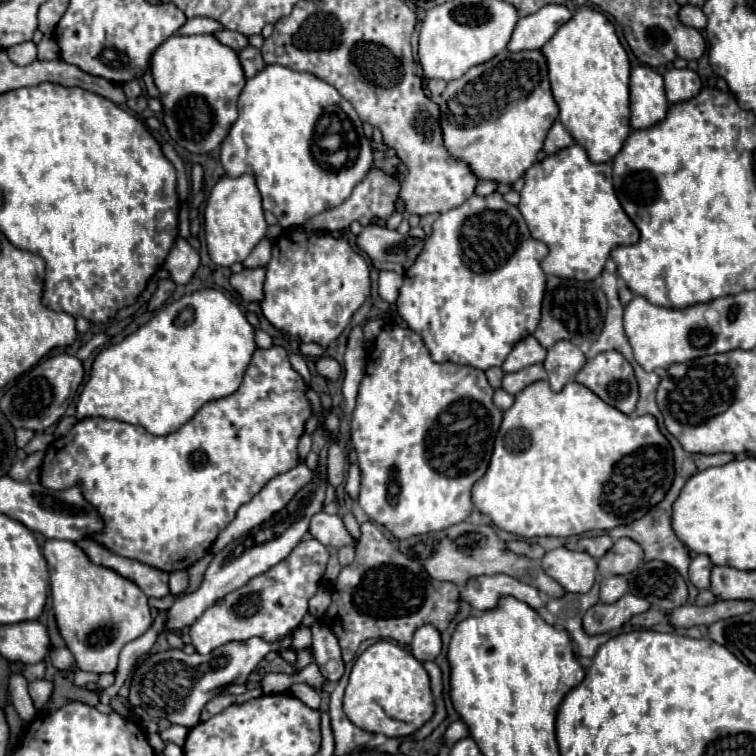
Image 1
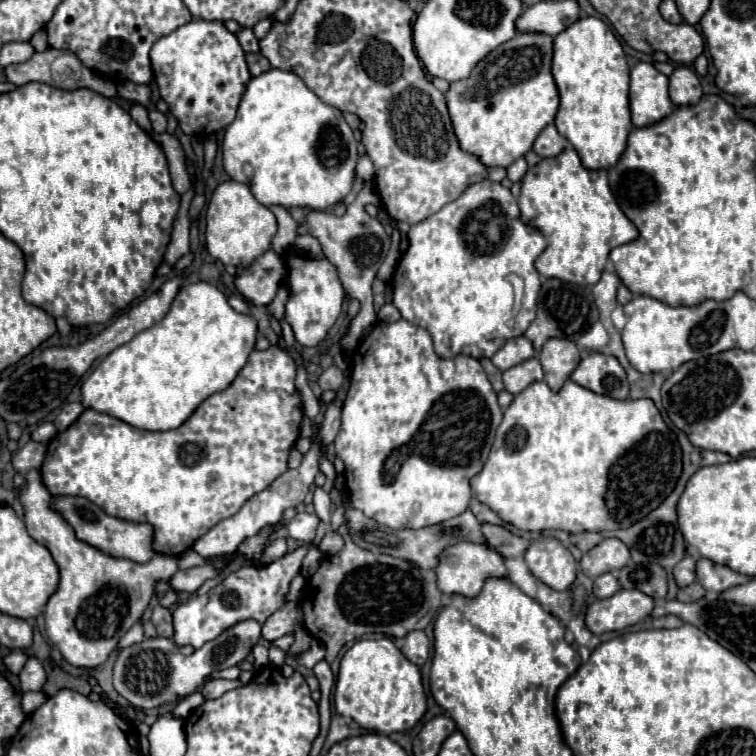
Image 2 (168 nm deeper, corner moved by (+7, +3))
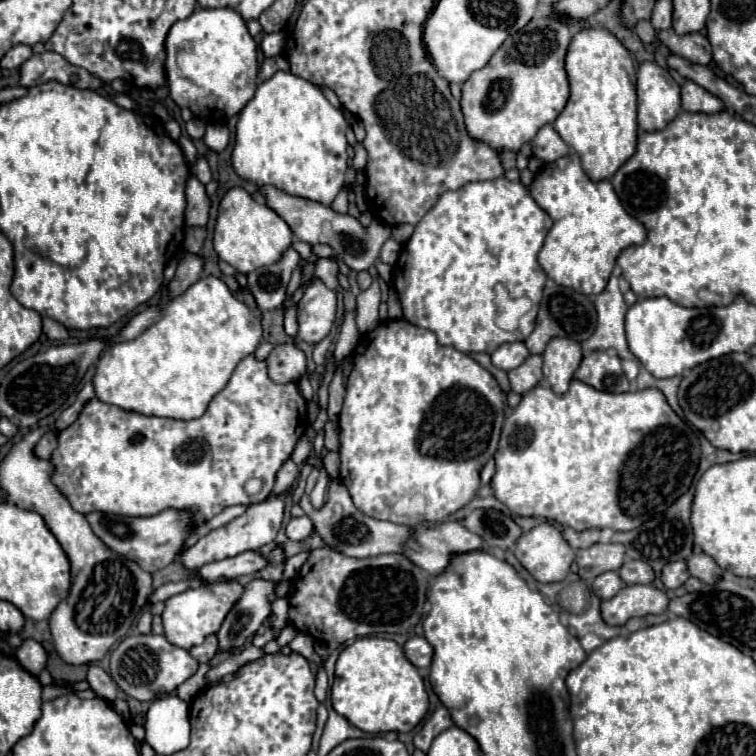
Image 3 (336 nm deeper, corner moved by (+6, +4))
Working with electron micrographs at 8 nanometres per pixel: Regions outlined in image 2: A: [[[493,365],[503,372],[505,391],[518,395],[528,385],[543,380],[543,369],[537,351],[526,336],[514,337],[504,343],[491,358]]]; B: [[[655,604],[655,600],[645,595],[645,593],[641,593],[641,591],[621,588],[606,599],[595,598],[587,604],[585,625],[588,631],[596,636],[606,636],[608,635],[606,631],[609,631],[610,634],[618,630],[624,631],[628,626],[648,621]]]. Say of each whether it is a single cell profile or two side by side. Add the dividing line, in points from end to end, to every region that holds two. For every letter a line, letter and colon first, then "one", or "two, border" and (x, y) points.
A: two, border (536, 356), (534, 355), (502, 371)
B: one

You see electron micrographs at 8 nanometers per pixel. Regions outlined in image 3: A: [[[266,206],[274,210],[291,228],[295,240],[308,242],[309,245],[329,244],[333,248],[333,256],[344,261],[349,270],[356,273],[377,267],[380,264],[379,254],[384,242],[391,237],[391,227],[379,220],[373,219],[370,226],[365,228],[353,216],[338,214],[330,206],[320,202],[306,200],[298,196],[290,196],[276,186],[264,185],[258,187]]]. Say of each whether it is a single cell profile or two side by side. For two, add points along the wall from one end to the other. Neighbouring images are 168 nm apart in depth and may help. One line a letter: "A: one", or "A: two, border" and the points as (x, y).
A: one

